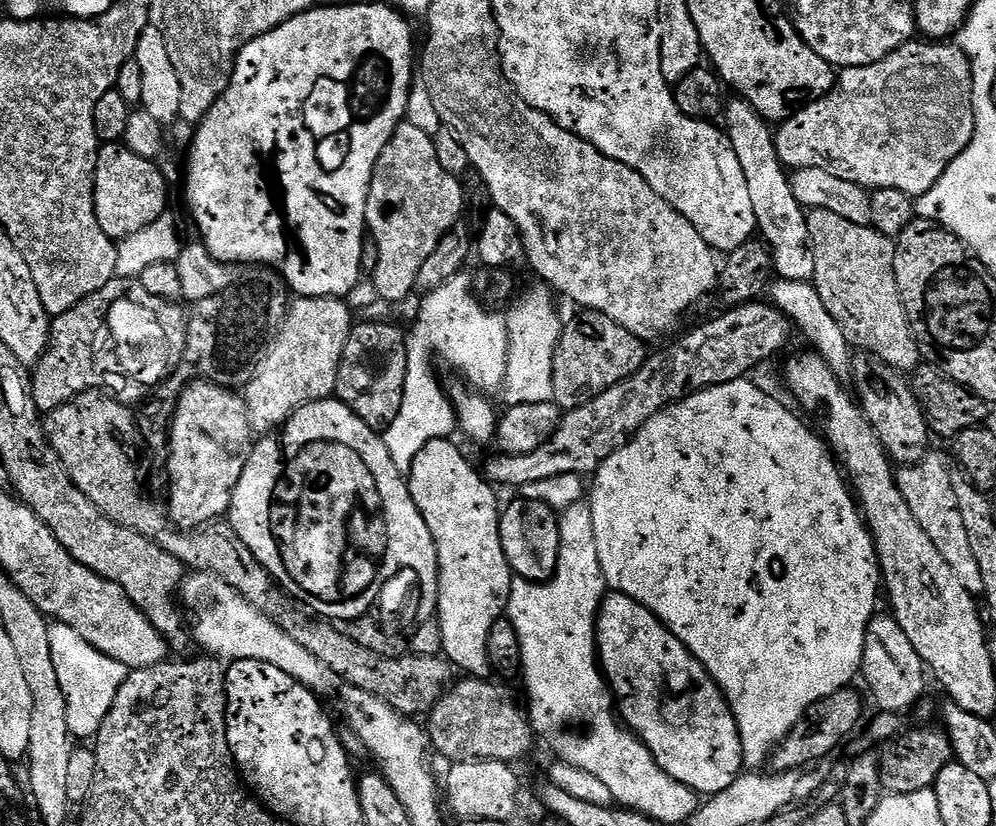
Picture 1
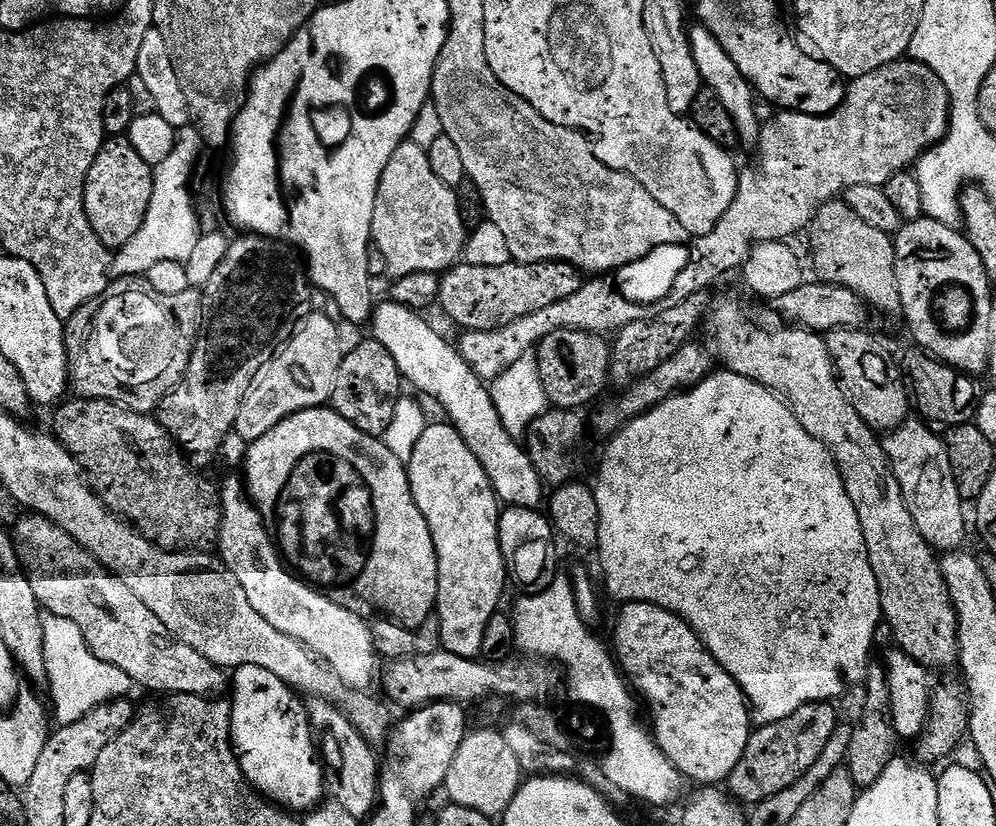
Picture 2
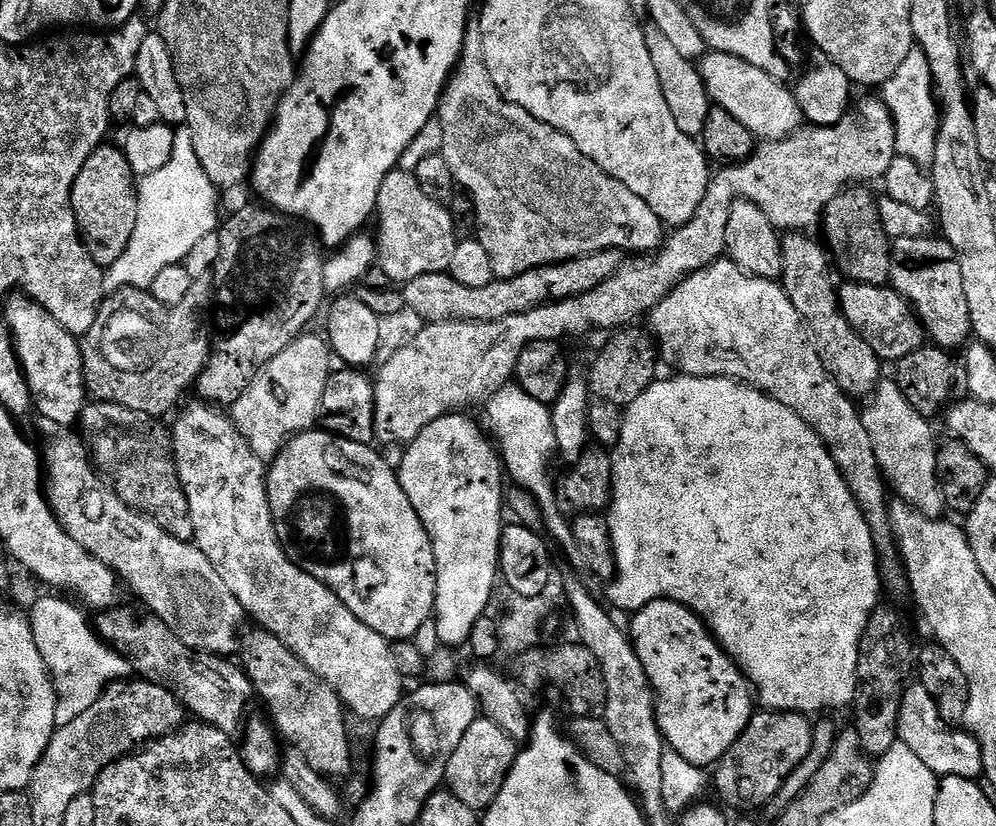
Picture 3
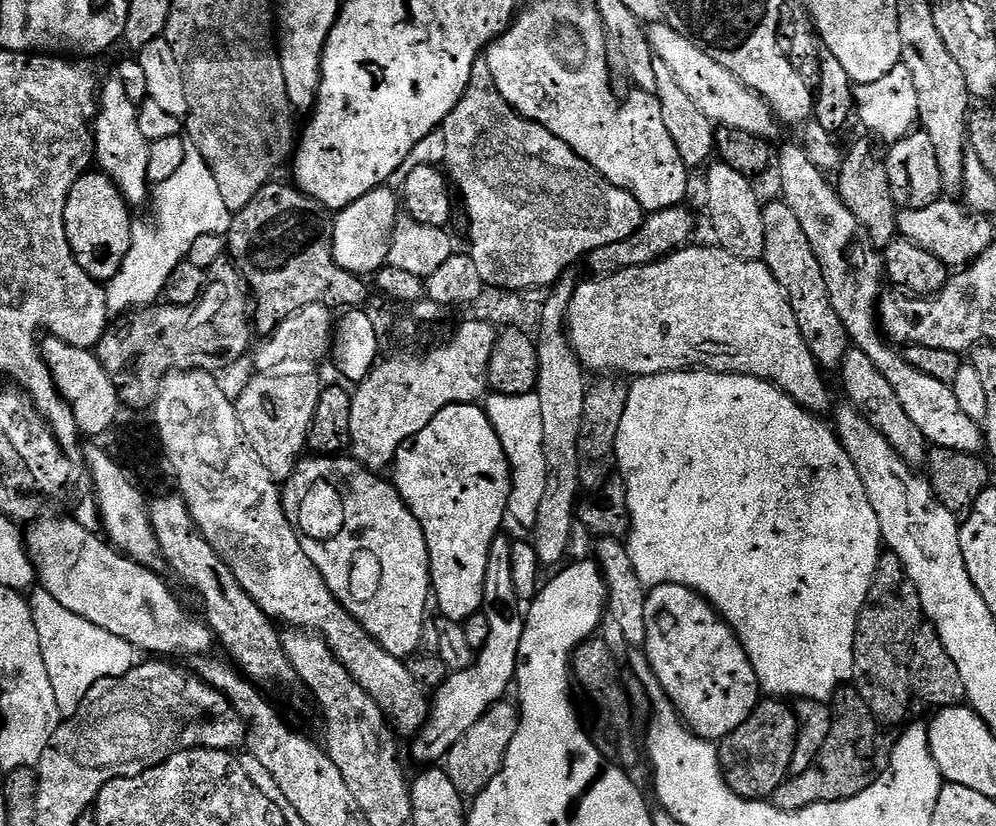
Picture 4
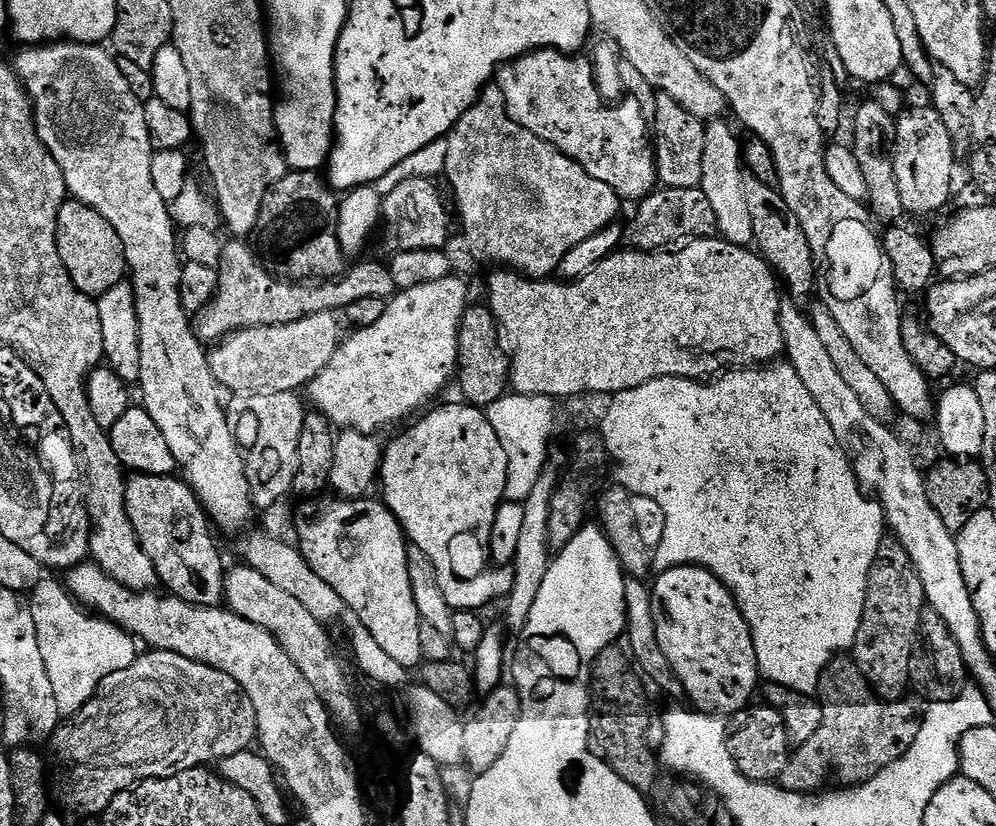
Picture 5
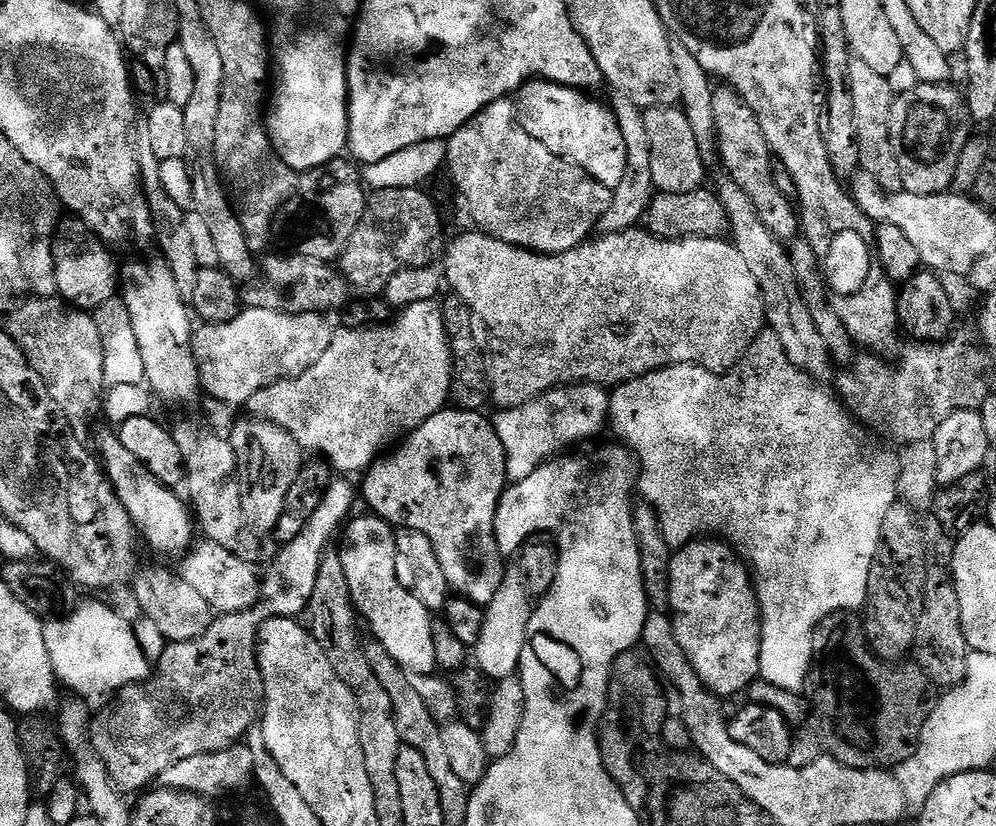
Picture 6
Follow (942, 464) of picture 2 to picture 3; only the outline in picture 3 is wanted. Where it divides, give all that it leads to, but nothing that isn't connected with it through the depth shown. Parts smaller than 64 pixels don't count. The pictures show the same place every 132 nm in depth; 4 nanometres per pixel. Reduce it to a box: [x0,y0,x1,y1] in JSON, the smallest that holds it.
[860,378,946,517]

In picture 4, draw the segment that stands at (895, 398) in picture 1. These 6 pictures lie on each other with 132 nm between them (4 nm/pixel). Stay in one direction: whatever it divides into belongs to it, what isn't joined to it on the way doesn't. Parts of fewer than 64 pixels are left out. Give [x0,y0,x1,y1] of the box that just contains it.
[762,198,850,369]

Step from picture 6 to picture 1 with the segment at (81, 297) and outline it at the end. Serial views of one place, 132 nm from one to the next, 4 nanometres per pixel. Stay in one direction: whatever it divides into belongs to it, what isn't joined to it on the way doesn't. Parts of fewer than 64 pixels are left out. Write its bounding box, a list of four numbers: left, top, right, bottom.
[94,142,169,242]

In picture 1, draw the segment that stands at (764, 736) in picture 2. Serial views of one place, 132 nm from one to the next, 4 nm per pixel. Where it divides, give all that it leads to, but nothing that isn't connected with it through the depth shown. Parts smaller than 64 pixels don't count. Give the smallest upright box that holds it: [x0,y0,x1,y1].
[770,686,864,773]

